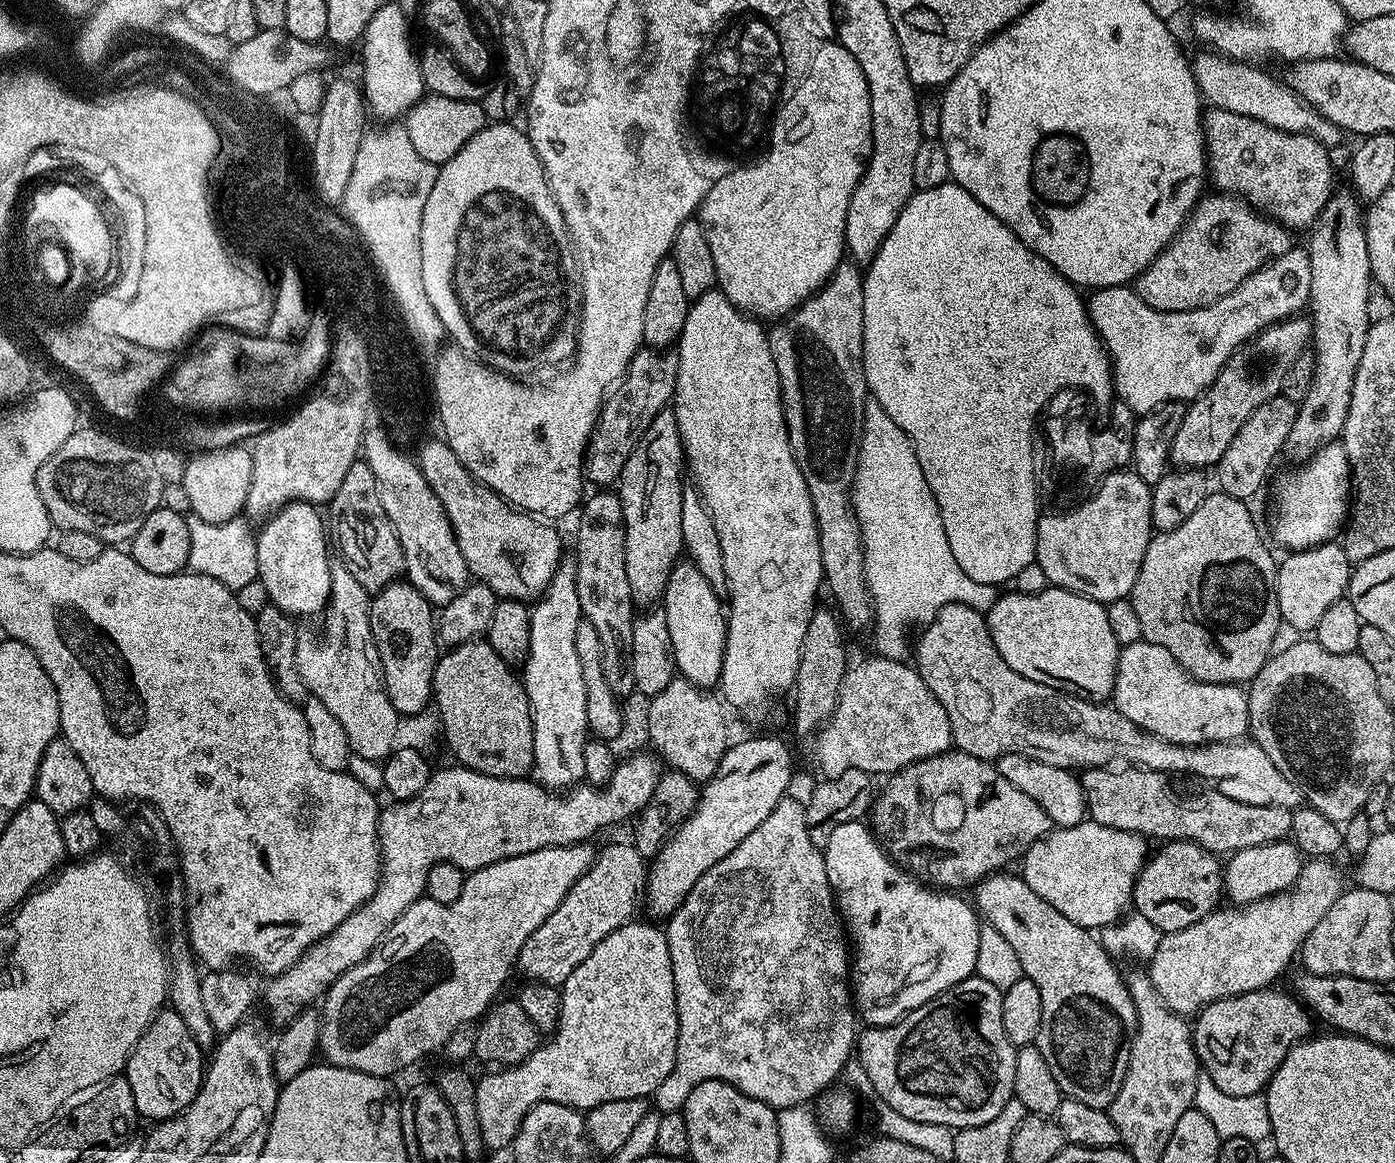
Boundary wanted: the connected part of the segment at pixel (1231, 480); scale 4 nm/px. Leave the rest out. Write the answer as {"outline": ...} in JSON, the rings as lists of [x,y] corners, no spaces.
{"outline":[[[1281,394],[1262,402],[1262,406],[1258,406],[1258,410],[1254,410],[1254,414],[1250,414],[1250,418],[1246,418],[1246,422],[1242,422],[1242,430],[1238,430],[1238,434],[1234,434],[1234,442],[1230,442],[1230,446],[1226,446],[1226,454],[1222,454],[1222,458],[1214,466],[1216,480],[1220,483],[1217,484],[1219,491],[1230,494],[1230,498],[1238,498],[1245,502],[1251,501],[1251,496],[1267,482],[1268,471],[1272,468],[1272,459],[1280,451],[1285,451],[1288,435],[1296,421],[1297,407],[1297,401]]]}

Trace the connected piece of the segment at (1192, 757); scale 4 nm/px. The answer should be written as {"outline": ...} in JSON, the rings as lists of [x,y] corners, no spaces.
{"outline":[[[947,604],[932,620],[929,620],[920,641],[915,641],[914,667],[916,673],[930,686],[934,698],[942,702],[950,718],[952,738],[955,747],[979,760],[994,762],[999,756],[1018,754],[1050,766],[1069,770],[1102,768],[1105,766],[1139,766],[1151,772],[1189,772],[1192,776],[1201,776],[1204,780],[1233,780],[1235,791],[1254,806],[1282,806],[1286,809],[1301,807],[1300,787],[1281,774],[1278,766],[1270,762],[1266,750],[1258,746],[1251,738],[1226,740],[1219,744],[1175,744],[1166,742],[1146,730],[1142,730],[1130,718],[1123,716],[1117,708],[1107,703],[1095,704],[1092,700],[1083,700],[1070,692],[1059,692],[1057,688],[1046,686],[1042,682],[1030,682],[1022,678],[1006,662],[990,638],[990,630],[985,613],[974,610],[965,604]]]}

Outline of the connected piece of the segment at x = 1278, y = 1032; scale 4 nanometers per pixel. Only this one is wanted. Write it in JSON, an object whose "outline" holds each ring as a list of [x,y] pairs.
{"outline":[[[1276,990],[1247,992],[1207,1004],[1191,1025],[1192,1044],[1203,1071],[1226,1094],[1263,1093],[1289,1050],[1313,1031],[1313,1017],[1299,999],[1272,991]]]}

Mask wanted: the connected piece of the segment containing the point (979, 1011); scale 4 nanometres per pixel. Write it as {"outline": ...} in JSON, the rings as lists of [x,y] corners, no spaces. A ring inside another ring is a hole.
{"outline":[[[973,974],[967,976],[962,982],[958,982],[950,990],[938,994],[930,1002],[910,1010],[896,1024],[885,1028],[865,1027],[859,1033],[854,1052],[868,1079],[868,1088],[880,1095],[879,1103],[883,1107],[892,1108],[898,1114],[902,1114],[902,1118],[907,1120],[941,1124],[953,1130],[982,1126],[982,1122],[990,1122],[990,1118],[996,1117],[1002,1111],[1002,1106],[1006,1106],[1006,1102],[1013,1099],[1014,1096],[1014,1058],[1017,1049],[1017,1045],[1012,1044],[1010,1038],[1006,1038],[1006,1026],[1002,1026],[1003,997],[1003,991],[998,986],[994,986],[994,982],[986,982],[986,978]]]}

